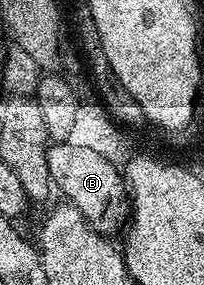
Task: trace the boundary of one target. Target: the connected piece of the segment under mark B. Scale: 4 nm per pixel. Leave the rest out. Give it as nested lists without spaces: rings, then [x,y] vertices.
[[[52,143],[47,149],[51,183],[63,191],[62,199],[71,204],[103,236],[114,237],[114,232],[122,233],[129,220],[131,202],[129,189],[122,171],[115,168],[109,159],[103,158],[88,147],[73,146],[68,143]]]

